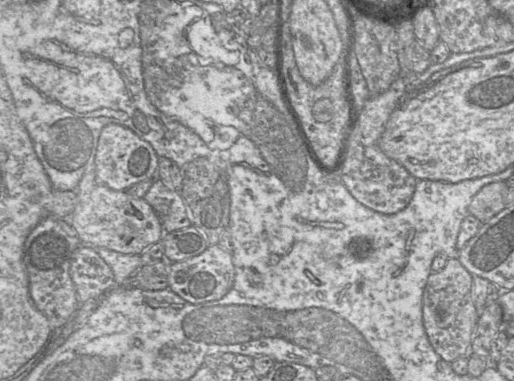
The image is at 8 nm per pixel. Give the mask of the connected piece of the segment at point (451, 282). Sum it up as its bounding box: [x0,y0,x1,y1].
[422,258,479,363]

